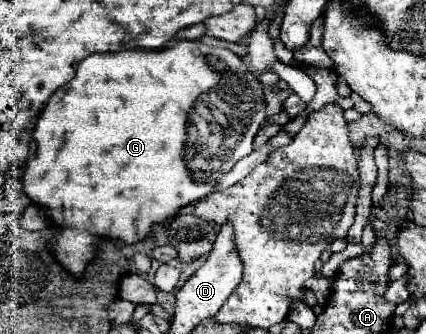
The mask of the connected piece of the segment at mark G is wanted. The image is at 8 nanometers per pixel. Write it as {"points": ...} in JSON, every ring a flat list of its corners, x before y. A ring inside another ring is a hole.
{"points":[[180,41,172,49,158,49,158,51,146,51,146,49,132,49,132,51,118,51,118,53,96,53,86,57,78,67,72,81,68,81,62,89,58,89,42,109,38,123,34,127,32,139,36,145,36,155,28,158,26,162,26,173,22,177,24,181,24,193,38,205,48,207,48,215,58,225,60,234,50,239,50,251,54,251,56,259,62,261,66,269,70,269,74,275,80,275,86,263,94,257,94,237,110,237,110,239,122,239,126,243,136,243,150,235,150,227,154,223,170,221,180,207,198,201,206,193,210,193,210,185,194,185,190,181,190,173,186,173,186,165,200,165,198,161,216,161,216,165,236,165,242,157,246,157,252,151,252,139,258,133,266,119,266,103,264,103,264,91,244,61,234,55,230,49,220,47,206,47,198,41]]}

